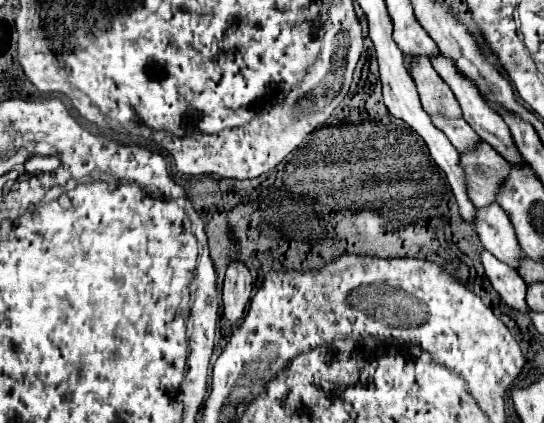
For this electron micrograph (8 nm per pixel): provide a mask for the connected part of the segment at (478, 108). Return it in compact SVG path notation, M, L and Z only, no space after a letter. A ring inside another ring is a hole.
M442 52L434 54L434 56L430 58L430 62L432 62L434 70L440 74L440 78L442 78L442 80L450 86L450 90L454 92L454 96L456 96L460 108L462 108L462 116L464 116L464 120L472 126L472 130L474 130L484 142L492 144L494 150L498 150L498 154L502 154L506 160L510 160L510 162L514 162L514 164L522 162L522 160L520 160L520 154L516 152L516 146L512 144L512 136L510 136L510 132L508 132L508 126L504 124L504 120L500 120L500 116L496 116L496 112L492 112L488 106L484 106L484 100L482 100L476 84L458 70L456 62L454 62L452 58L446 58Z

